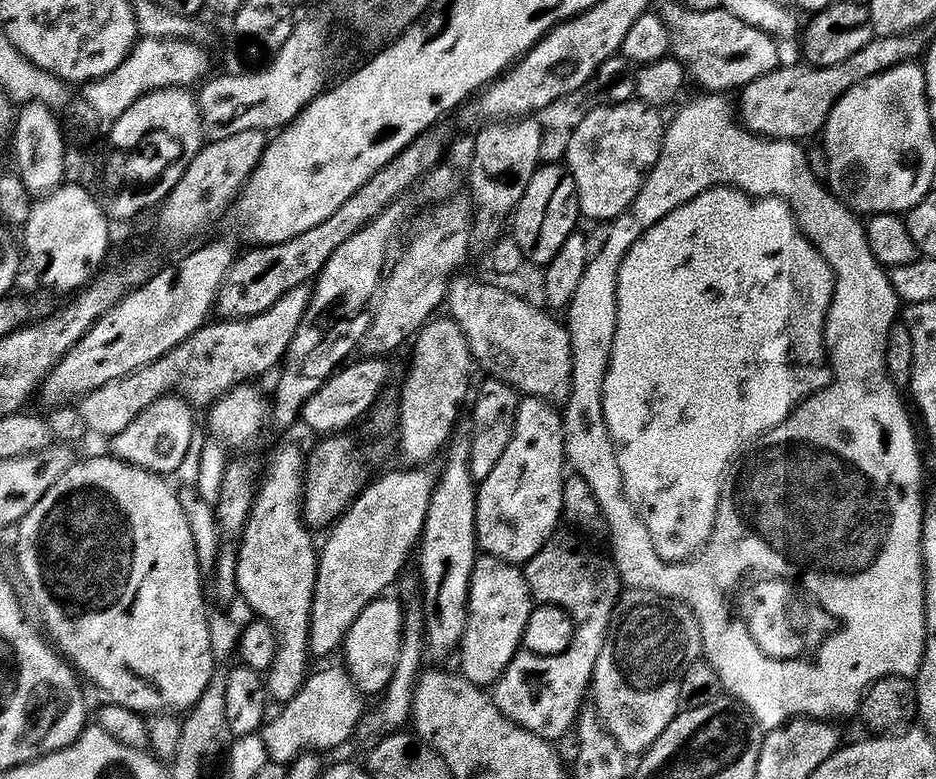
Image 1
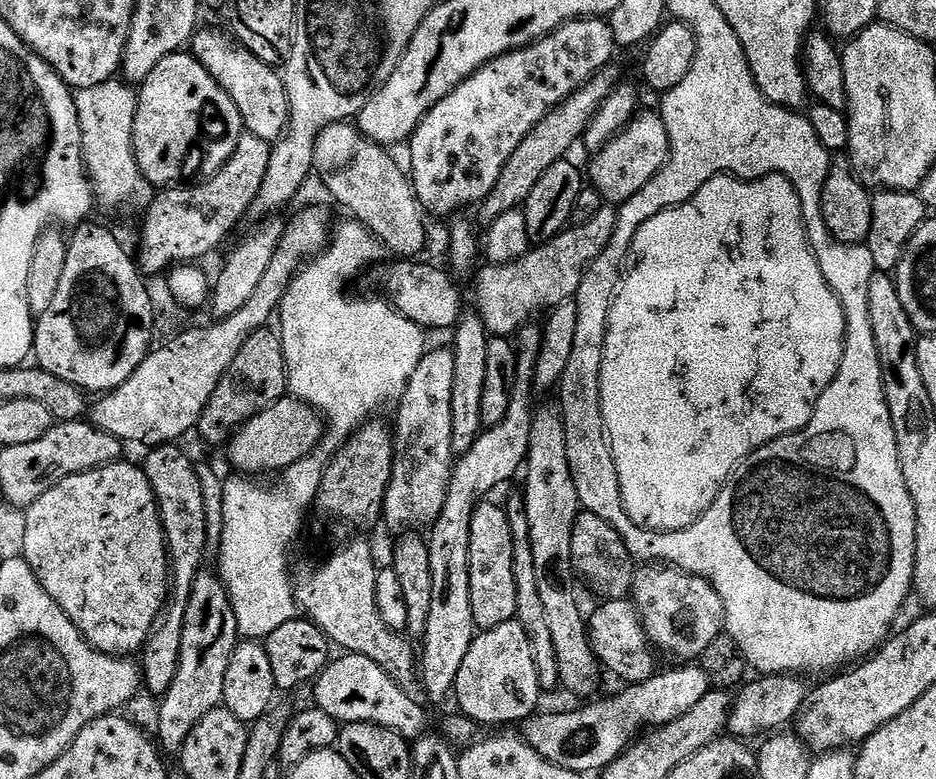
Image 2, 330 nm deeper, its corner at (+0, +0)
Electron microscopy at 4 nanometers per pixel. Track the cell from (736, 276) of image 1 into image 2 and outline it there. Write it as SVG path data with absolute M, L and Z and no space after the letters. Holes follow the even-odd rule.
M727 174L714 176L706 183L701 184L700 189L685 204L674 204L672 207L664 208L658 214L654 214L650 218L650 222L643 224L638 230L636 237L631 240L627 264L620 272L619 280L619 286L615 296L612 298L612 308L608 312L608 328L604 332L604 357L600 367L600 405L602 406L602 418L604 419L604 427L608 434L608 442L612 446L614 466L618 470L622 502L628 517L639 528L644 529L645 532L682 532L691 529L699 522L701 516L708 513L712 505L712 496L716 496L716 488L720 488L720 480L724 480L724 472L728 472L728 468L732 468L732 464L740 462L742 454L755 450L758 444L765 447L770 441L779 440L790 432L796 432L805 423L805 420L808 420L809 413L812 413L812 407L817 399L822 397L822 394L830 386L830 382L834 382L836 376L840 373L840 363L844 353L846 318L844 317L842 306L834 294L834 290L830 290L830 286L822 274L822 266L817 254L812 251L810 228L804 218L804 202L800 199L800 194L796 191L796 187L785 176L775 174L759 178L737 178ZM746 430L750 430L751 434L760 432L760 440L756 436L752 436L751 440L740 440L740 432L744 432L744 436L747 436Z

